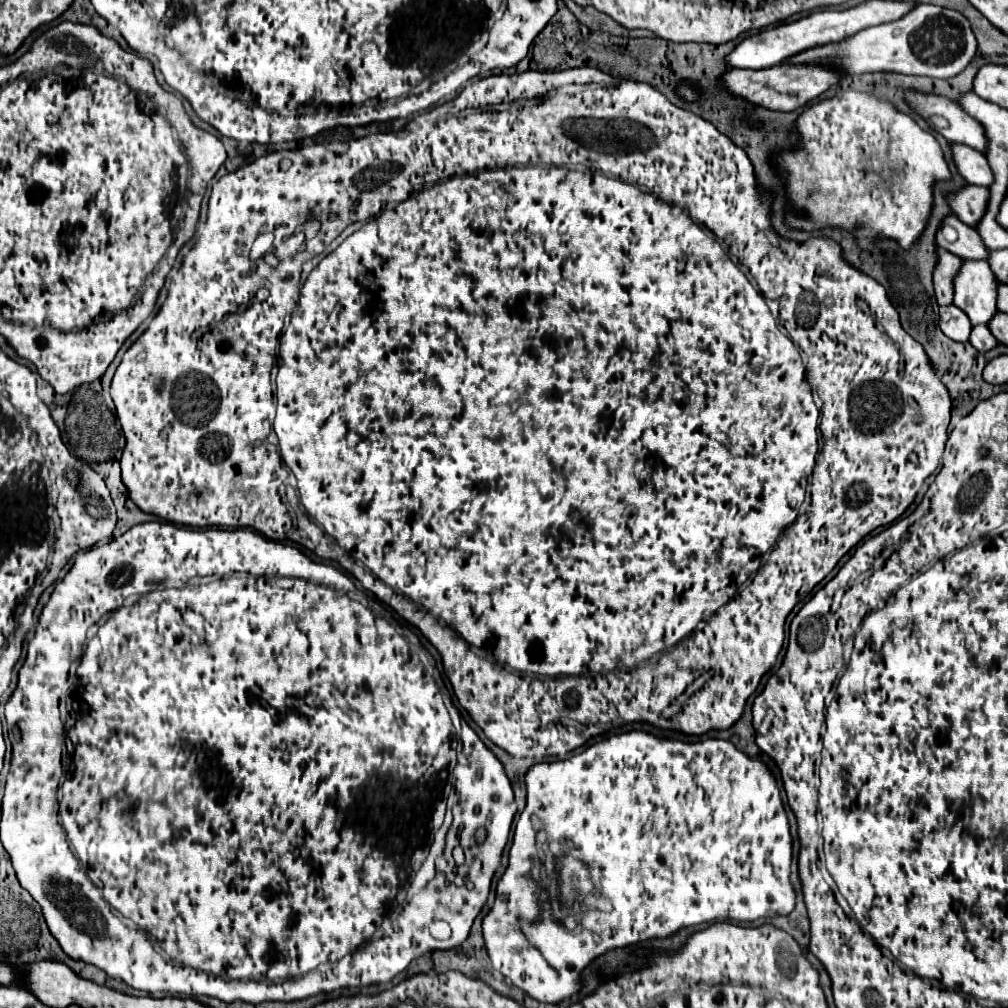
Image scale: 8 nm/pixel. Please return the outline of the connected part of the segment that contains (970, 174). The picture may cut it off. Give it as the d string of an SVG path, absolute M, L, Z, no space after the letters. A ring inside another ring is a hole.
M954 143L952 145L952 151L954 151L954 159L956 159L956 167L960 171L960 175L972 183L972 185L982 185L982 187L990 187L992 185L992 169L988 167L988 161L982 153L970 149L970 147L964 147L964 145L958 145Z

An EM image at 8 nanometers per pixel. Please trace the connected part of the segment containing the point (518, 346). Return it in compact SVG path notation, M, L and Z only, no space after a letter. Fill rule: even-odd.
M576 67L576 69L566 69L566 71L546 71L546 73L540 73L540 71L526 71L526 73L514 73L514 75L490 75L490 77L484 77L484 79L478 79L478 81L472 81L472 83L468 83L468 85L466 85L466 87L464 87L464 89L462 89L462 91L460 91L460 93L458 93L458 97L454 97L454 99L452 99L452 101L448 101L448 103L444 103L444 105L438 105L438 107L434 107L434 109L430 109L430 111L424 111L424 113L420 113L420 115L416 115L416 117L414 117L414 119L410 119L410 121L408 121L408 125L406 125L406 127L404 127L404 129L400 129L400 131L388 131L388 133L378 133L378 135L366 135L366 137L362 137L362 139L360 139L360 143L358 143L358 149L356 149L356 143L358 143L358 141L354 141L354 145L352 145L352 143L351 143L351 140L350 140L350 147L349 147L349 149L348 149L348 145L346 145L346 151L344 151L344 153L342 153L342 154L336 154L336 153L333 153L333 152L328 152L328 151L327 151L327 150L325 150L325 149L328 149L328 147L326 147L326 145L323 145L323 144L320 144L320 143L315 143L315 144L313 144L313 145L310 145L310 146L306 146L306 147L302 147L302 149L300 149L300 151L292 151L292 150L286 150L286 151L274 151L274 153L268 153L268 155L264 155L264 157L260 157L260 159L256 159L256 161L254 161L254 163L250 163L250 165L244 165L244 167L240 167L240 169L238 169L238 171L234 171L234 173L228 173L228 175L224 175L224 177L222 177L222 179L218 179L218 181L216 181L216 183L214 183L214 185L212 185L212 193L210 193L210 201L208 201L208 215L206 215L206 223L204 223L204 227L200 227L200 231L198 231L198 239L196 239L196 243L194 243L194 245L192 245L192 249L190 249L190 251L188 251L188 253L186 253L186 257L184 257L184 259L182 259L182 265L180 265L180 269L178 269L178 273L176 273L176 275L174 275L174 277L172 277L172 283L170 283L170 287L168 287L168 295L166 295L166 301L164 301L164 303L162 303L162 307L160 307L160 311L158 311L158 313L156 313L156 317L154 317L154 319L152 319L152 321L150 321L150 325L148 325L148 329L146 329L146 331L144 331L144 333L142 333L142 335L140 335L140 337L138 337L138 339L136 339L136 341L134 341L134 343L132 343L132 347L130 347L130 349L128 349L128 351L126 351L126 353L124 353L124 359L122 359L122 363L120 363L120 365L118 365L118 369L116 369L116 373L114 373L114 379L112 379L112 387L110 387L110 395L112 395L112 401L114 401L114 405L116 405L116 415L118 415L118 421L120 421L120 425L122 425L122 431L124 431L124 437L126 437L126 447L124 447L124 453L122 453L122 461L120 461L120 467L122 467L122 481L124 481L124 485L126 485L126 487L128 487L128 491L130 491L130 499L132 499L132 501L134 501L134 503L136 503L136 505L138 505L138 507L140 507L140 509L142 509L142 511L144 511L144 513L150 513L150 515L156 515L156 517L160 517L160 519L166 519L166 521L170 521L170 523L180 523L180 525L192 525L192 527L210 527L210 525L216 525L216 527L250 527L250 529L254 529L254 531L258 531L258 533L262 533L262 535L264 535L264 537L268 537L268 539L276 539L276 541L280 541L280 539L286 539L286 537L288 537L288 531L294 531L294 541L296 541L296 537L300 537L300 541L296 541L296 543L300 543L300 545L304 545L304 547L306 547L306 549L310 549L310 551L312 551L312 553L316 553L316 555L318 555L318 557L320 557L320 559L328 559L328 561L336 561L336 563L338 563L338 565L340 565L340 567L342 567L342 569L346 569L346 571L348 571L348 573L350 573L350 575L354 575L354 577L356 577L356 579L358 579L358 581L360 581L360 583L362 583L362 585L364 585L364 587L366 587L366 589L368 589L368 591L372 591L372 593L374 593L374 595L376 595L376 597L378 597L378 599L380 599L380 601L384 601L384 603L388 603L388 605L390 605L390 607L392 607L392 609L394 609L394 611L396 611L396 613L398 613L398 615L400 615L400 617L404 617L404 619L406 619L406 621L408 621L408 623L412 623L412 625L414 625L414 627L418 627L418 629L420 629L420 631L422 631L422 635L424 635L424 637L426 637L426 639L428 639L428 641L430 641L430 643L432 643L432 645L434 645L434 647L436 647L436 649L438 649L438 653L440 653L440 655L442 655L442 663L444 663L444 671L446 671L446 675L448 675L448 679L450 679L450 683L452 683L452 687L454 687L454 695L456 695L456 699L458 699L458 701L460 701L460 705L462 705L462 707L464 707L464 709L466 709L466 711L468 711L468 713L470 713L470 717L472 717L472 721L474 721L474 723L476 723L476 725L478 725L478 727L480 727L480 729L482 729L482 731L484 731L484 733L486 733L486 737L488 737L488 739L490 739L490 741L492 741L492 743L496 743L496 745L498 745L498 747L502 747L502 749L504 749L504 751L508 751L508 753L510 753L510 755L514 755L514 757L534 757L534 759L538 759L538 761L542 761L542 759L564 759L564 755L566 755L566 753L570 753L570 751L574 751L574 749L578 749L578 747L582 747L582 745L586 745L586 743L588 743L588 739L590 739L590 737L594 737L594 735L604 735L604 733L606 733L606 731L610 731L610 729L616 729L616 727L622 727L622 725L628 725L628 723L638 723L638 721L642 721L642 723L650 723L650 725L654 725L654 727L660 727L660 729L664 729L664 731L678 731L678 733L684 733L684 735L704 735L704 733L708 733L708 731L710 731L710 729L718 729L718 731L722 731L722 729L730 729L730 727L732 727L732 725L734 725L734 723L736 723L736 721L738 721L738 719L740 719L740 717L742 717L742 713L744 713L744 705L746 705L746 699L748 699L748 697L750 697L750 695L752 695L752 693L754 693L754 691L756 691L756 689L758 689L758 685L760 685L760 679L762 679L762 677L764 677L764 673L768 673L768 671L770 671L770 669L772 669L772 665L774 665L774 663L776 663L776 659L778 659L778 653L780 653L780 649L782 649L782 643L784 643L784 621L786 621L786 617L788 617L788 615L790 615L790 611L792 611L792 609L794 609L794 605L796 605L796 603L798 603L798 601L802 601L802 599L806 599L806 597L808 597L808 595L810 595L810 591L812 591L812 589L814 589L814 587L816 587L816 585L818 585L818 583L820 583L820 581L822 581L822 579L824 579L824 577L826 577L826 575L828 575L828 573L830 573L830 571L832 571L832 569L834 569L834 567L836 567L836 563L838 563L838 561L840 561L840 559L842 559L842 557L844 557L844 555L846 555L846 553L848 553L848 551L850 551L850 549L852 549L852 547L856 547L856 545L858 545L858 543L860 543L860 541L862 541L862 539L864 539L864 537L866 537L866 535L870 535L870 533L872 533L872 531L874 531L874 529L878 529L878 527L884 527L884 525L890 525L890 523L894 523L894 521L896 521L896 519L898 519L898 517L900 517L900 515L902 515L902 513L904 513L904 511L906 511L906 509L908 509L908 507L910 507L910 503L912 503L912 501L914 501L914 497L916 497L916 493L918 493L918 491L920 491L920 487L922 487L922 483L924 483L924 481L926 481L926 479L928 479L928 477L930 477L930 475L932 475L932 473L934 473L934 471L936 471L936 467L938 467L938 463L940 463L940 459L942 459L942 453L944 453L944 445L946 445L946 439L948 439L948 433L946 433L946 429L948 429L948 423L950 423L950 409L952 409L952 401L950 401L950 395L948 395L948 391L946 391L946 387L944 387L944 385L942 385L942 381L940 381L940 379L938 379L938 375L936 375L936 373L934 373L934 371L932 371L932 367L930 367L930 361L928 361L928 357L926 357L926 353L924 353L924 349L922 349L922 345L920 345L920 343L916 343L916 341L914 341L914 339L912 339L912 337L910 337L910 335L908 335L908 333L906 333L906 331L904 331L904 329L902 329L902 327L900 327L900 319L898 319L898 315L896 315L896 309L894 309L894 307L892 307L892 303L890 303L890 301L888 301L888 297L886 297L886 291L884 291L884 287L882 287L882 285L880 285L880 283L876 283L876 281L874 281L874 279L872 279L872 277L868 277L868 275L864 275L864 273L860 273L860 271L858 271L858 269L854 269L854 267L850 267L850 265L848 265L848 263L846 263L846 261L844 261L844 259L842 259L842 251L840 251L840 245L838 245L838 243L834 243L834 241L830 241L830 239L826 239L826 237L812 237L812 239L808 239L808 241L806 241L806 243L804 243L804 245L798 245L798 243L794 243L794 241L788 241L788 239L782 239L782 237L778 237L778 235L776 235L776 233L774 233L774 229L772 229L772 225L770 225L770 219L768 219L768 209L770 209L770 205L772 205L772 195L766 195L766 193L762 193L762 191L760 191L760 189L758 189L758 187L756 187L756 179L754 179L754 171L752 171L752 163L750 163L750 161L748 161L748 157L746 157L746 155L744 155L744 151L742 151L742 149L740 149L740 147L736 147L736 145L734 145L734 143L730 143L730 139L728 139L728 137L726 137L726 135L722 135L722 133L720 133L720 131L718 131L718 129L716 129L716 127L714 127L714 125L712 125L712 123L708 123L708 121L704 121L704 119L702 119L702 117L698 117L698 115L694 115L694 113L692 113L692 111L686 111L686 109L680 109L680 107L676 107L676 105L672 105L672 103L670 103L670 101L668 101L668 99L666 99L666 97L664 97L664 95L662 95L662 93L660 93L660 91L656 91L656 89L652 89L652 87L650 87L650 85L648 85L648 83L638 83L638 81L632 81L632 79L618 79L618 77L612 77L612 75L610 75L610 73L604 73L604 71L600 71L600 69L596 69L596 67ZM282 159L290 159L290 163L292 163L292 165L290 165L290 167L288 167L288 169L286 169L286 171L284 171L284 169L282 169L282 167L280 167L280 161L282 161ZM644 181L652 181L652 183L650 183L650 187L652 187L652 189L650 189L650 191L644 191L644 189L642 189L642 187L644 187ZM670 203L676 203L676 205L686 205L686 209L688 209L688 213L686 213L686 211L682 211L682 209L680 209L680 207L672 207L672 205L670 205ZM320 210L323 210L323 211L327 211L327 212L331 212L331 213L330 213L330 214L332 214L332 215L336 215L336 217L338 217L338 219L342 219L342 221L346 221L346 223L348 223L348 225L350 225L350 223L354 223L354 221L368 221L368 223L366 223L366 225L362 225L362 227L360 227L360 229L358 229L358 231L356 231L356 233L354 233L354 235L352 235L352 237L350 237L350 239L346 239L346 241L342 241L342 243L340 243L340 245L338 245L338 247L336 247L336 249L334 249L334 251L332 251L332 253L330 253L330 255L328 255L328 257L324 257L324 259L322 259L322 261L320 261L320 265L318 265L318 267L316 267L316 269L314 269L314 271L312 271L312 273L310 273L310 275L308 275L308 279L306 279L306 283L304 283L304 285L302 285L302 289L300 289L300 301L298 301L298 305L296 305L296 247L282 247L282 245L286 245L286 241L288 241L288 239L292 239L292 237L294 237L294 235L296 235L296 227L298 227L298 225L302 225L302 223L304 223L304 221L308 221L308 219L309 219L309 217L310 217L310 215L311 215L311 212L315 212L315 213L317 213L317 212L318 212L318 211L320 211ZM692 219L696 219L696 221L698 221L698 223L702 223L702 225L706 225L706 227L708 227L708 229L710 229L710 231L712 231L712 233L714 233L714 235L716 235L716 237L718 237L718 239L722 239L722 241L726 241L726 243L730 243L730 245L734 245L734 247L736 247L736 257L738 257L738 261L740 261L740 263L742 263L742 265L744 265L744 267L748 267L748 271L750 271L750 275L752 275L752 277L754 277L754 279L756 279L756 283L758 283L758 287L760 287L760 291L762 291L762 295L764 295L764 297L766 297L766 299L776 299L776 301L780 301L780 311L778 311L778 313L780 313L780 315L778 315L778 319L780 319L780 323L782 323L782 325L784 325L784 327L786 327L786 331L788 331L788 335L790 335L790 339L792 339L792 341L794 341L794 343L796 343L796 345L798 345L798 347L800 347L800 349L802 349L802 351L804 351L804 353L806 353L806 355L808 355L808 365L806 365L806 377L804 377L804 365L802 365L802 361L800 361L800 357L798 357L798 353L796 353L796 347L794 347L794 343L792 343L792 341L790 341L790 339L788 339L788 335L786 335L786 333L784 333L784 331L782 331L782 329L780 329L780 325L778 325L778 323L776 323L776 319L774 319L774 317L772 317L772 313L770 313L770 309L768 309L768 307L766 307L766 301L764 301L764 297L762 297L762 295L760 295L760 293L758 293L758 291L756 291L756 289L754 289L754 287L752 287L752 285L750 285L750 283L748 283L748 279L746 279L746 275L744 275L744 273L742 273L742 271L740 271L740 269L738 269L738 267L736 267L736 265L734 265L734 263L732 263L732 259L730 259L730 255L728 255L728 253L726 253L726 251L724 251L724 249L722 249L722 247L720 247L720 243L718 243L718 241L716 241L716 239L714 239L714 237L710 237L710 235L706 235L706 233L704 233L704 231L702 231L702 229L700 229L700 225L698 225L698 223L696 223L696 221L692 221ZM260 233L274 233L274 253L272 253L272 255L276 255L276 257L278 257L278 265L276 265L276 267L270 267L270 265L268 265L268 263L266 263L266 261L262 261L262 263L260 263L260 261L250 261L250 257L248 257L248 251L250 251L250 247L252 247L252 243L254 243L254 241L256 241L256 237L258 237L258 235L260 235ZM260 287L268 287L268 291L270 291L270 295L268 295L268 299L264 299L264 301L256 301L256 299L254 299L254 295L256 295L256 291L258 291L258 289L260 289ZM288 313L292 313L292 321L290 321L290 325L288 325L288 329L286 329L286 331L284 331L284 335L282 335L282 337L280 337L280 336L281 336L281 334L282 334L282 329L283 329L283 326L284 326L284 317L286 317L286 315L288 315ZM276 351L278 351L278 375L276 375L276 397L275 397L275 390L274 390L274 389L273 389L273 385L272 385L272 383L270 383L270 373L272 373L272 367L274 367L274 363L276 363ZM816 406L821 406L821 407L820 407L820 413L822 413L822 419L820 419L820 430L819 430L819 428L818 428L818 430L817 430L817 432L818 432L818 437L816 437L816 421L818 421L818 409L816 409ZM273 421L274 421L274 431L276 431L276 435L278 435L278 441L280 441L280 449L282 449L282 457L280 457L280 455L278 455L278 451L276 451L276 447L274 447L274 445L272 445L272 443L268 443L268 441L266 441L266 439L268 439L268 435L270 435L270 431L272 431L272 423L273 423ZM284 463L286 463L286 465L288 465L288 467L290 467L290 471L292 471L292 473L294 473L294 475L296 475L296 479L298 479L298 493L300 493L300 501L302 501L302 505L304 505L304 509L306 509L306 513L308 513L308 515L306 515L306 513L304 513L304 511L302 511L302 509L298 509L298 499L296 499L296 495L294 495L294 489L290 489L290 487L288 487L288 483L286 483L286 479L288 479L288 471L286 471L286 465L284 465ZM806 483L809 483L809 484L808 484L808 488L807 488L807 489L808 489L808 490L807 490L807 491L808 491L808 492L807 492L807 493L808 493L808 494L806 494L806 496L810 496L810 499L811 499L811 503L810 503L810 507L808 507L808 511L806 511L806 513L804 513L804 515L800 515L800 505L802 505L802 501L804 501L804 491L806 491ZM360 505L378 505L378 507L370 507L370 513L368 513L368 523L370 523L370 521L372 521L372 527L376 527L376 531L384 531L384 523L388 523L388 545L368 545L368 547L366 547L366 549L364 549L364 547L362 547L362 551L360 551L360 519L364 519L364 511L360 511ZM440 623L448 623L448 627L452 627L452 631L456 631L456 635L460 635L460 639L464 639L464 641L466 641L466 643L468 643L468 645L442 645L442 649L448 649L448 651L440 651L440 645L438 645L438 627L440 627Z

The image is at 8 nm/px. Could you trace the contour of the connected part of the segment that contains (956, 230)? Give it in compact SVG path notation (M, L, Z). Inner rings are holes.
M950 215L942 221L938 235L936 235L936 243L962 259L988 261L988 249L984 247L978 231L964 225L956 215Z

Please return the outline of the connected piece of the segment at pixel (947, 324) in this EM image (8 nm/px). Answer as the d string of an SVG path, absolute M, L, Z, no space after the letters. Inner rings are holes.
M948 305L940 307L940 329L946 337L966 343L972 331L972 323L964 315L964 311L960 311L956 305Z

